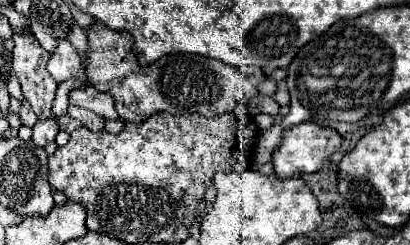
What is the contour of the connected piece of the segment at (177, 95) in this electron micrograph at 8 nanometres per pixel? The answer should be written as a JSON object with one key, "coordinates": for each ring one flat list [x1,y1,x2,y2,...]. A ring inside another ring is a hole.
{"coordinates":[[95,21,87,27,87,61,85,61,85,75,89,85,101,93,109,93,115,99,115,111,119,119,131,123,143,123,149,115,165,111,165,113,187,113,197,111,205,117,223,115,235,109,237,103,245,103,247,99,255,97,257,85,263,79,263,72,259,67,248,66,248,75,241,73,239,67,225,65,221,61,213,61,205,57,205,61,195,63,197,57,189,53,165,55,157,63,139,65,133,53,133,37,127,31,113,31,105,27,101,21]]}

